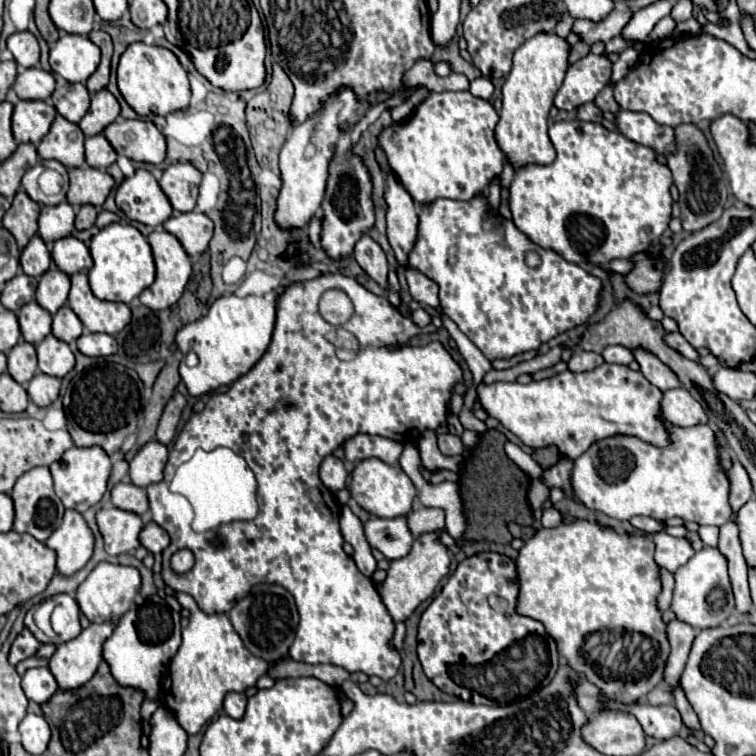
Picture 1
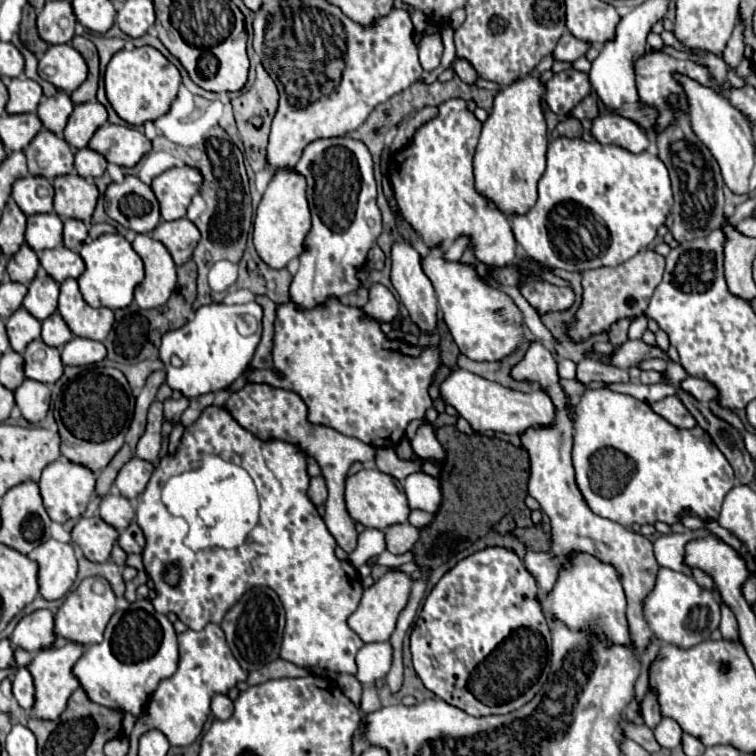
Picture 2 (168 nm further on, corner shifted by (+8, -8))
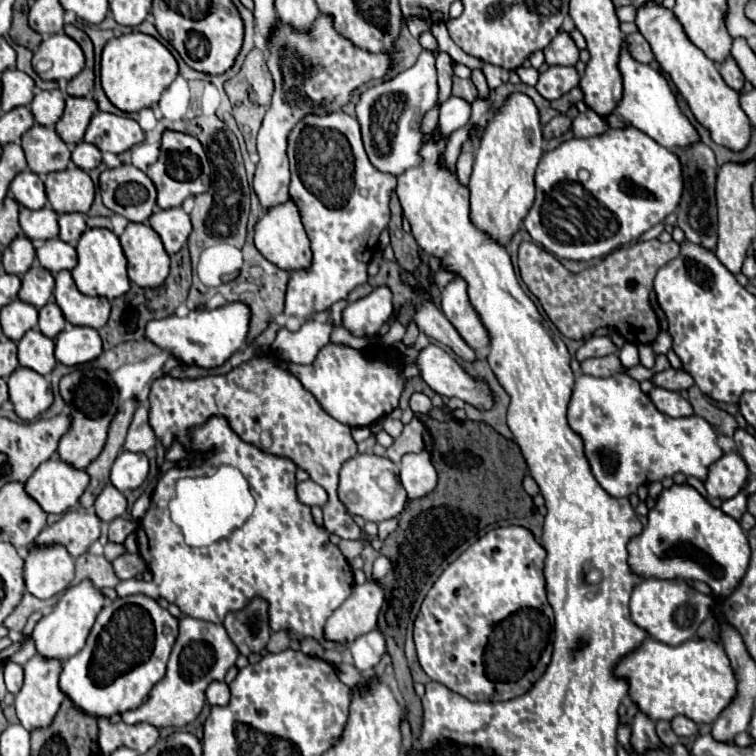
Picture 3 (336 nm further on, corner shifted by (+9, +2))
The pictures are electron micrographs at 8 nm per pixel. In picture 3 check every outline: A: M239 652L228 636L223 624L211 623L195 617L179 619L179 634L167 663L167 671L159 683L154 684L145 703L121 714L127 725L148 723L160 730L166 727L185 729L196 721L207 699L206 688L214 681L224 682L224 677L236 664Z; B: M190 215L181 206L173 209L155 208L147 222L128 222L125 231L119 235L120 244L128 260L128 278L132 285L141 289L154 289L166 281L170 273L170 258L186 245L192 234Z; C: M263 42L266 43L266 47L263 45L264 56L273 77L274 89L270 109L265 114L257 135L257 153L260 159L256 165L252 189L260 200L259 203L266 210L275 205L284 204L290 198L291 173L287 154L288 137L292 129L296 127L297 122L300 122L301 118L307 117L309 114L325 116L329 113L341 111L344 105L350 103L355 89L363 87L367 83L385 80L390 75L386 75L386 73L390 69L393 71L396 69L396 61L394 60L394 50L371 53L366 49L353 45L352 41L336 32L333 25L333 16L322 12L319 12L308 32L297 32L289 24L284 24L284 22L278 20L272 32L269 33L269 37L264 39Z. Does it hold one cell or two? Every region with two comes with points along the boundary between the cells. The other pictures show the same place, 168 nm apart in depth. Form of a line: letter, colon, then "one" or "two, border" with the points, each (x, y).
A: one
B: two, border (148, 221), (149, 226), (159, 237), (163, 248), (170, 256)
C: one

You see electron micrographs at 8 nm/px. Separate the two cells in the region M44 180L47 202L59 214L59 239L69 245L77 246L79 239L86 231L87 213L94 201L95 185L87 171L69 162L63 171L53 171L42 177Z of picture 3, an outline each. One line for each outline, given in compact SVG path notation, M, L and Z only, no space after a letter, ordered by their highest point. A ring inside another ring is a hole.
M69 162L63 171L53 171L42 178L47 202L56 213L89 213L95 185L87 171Z
M78 212L59 214L59 239L69 245L77 246L82 233L86 231L86 219L87 214Z

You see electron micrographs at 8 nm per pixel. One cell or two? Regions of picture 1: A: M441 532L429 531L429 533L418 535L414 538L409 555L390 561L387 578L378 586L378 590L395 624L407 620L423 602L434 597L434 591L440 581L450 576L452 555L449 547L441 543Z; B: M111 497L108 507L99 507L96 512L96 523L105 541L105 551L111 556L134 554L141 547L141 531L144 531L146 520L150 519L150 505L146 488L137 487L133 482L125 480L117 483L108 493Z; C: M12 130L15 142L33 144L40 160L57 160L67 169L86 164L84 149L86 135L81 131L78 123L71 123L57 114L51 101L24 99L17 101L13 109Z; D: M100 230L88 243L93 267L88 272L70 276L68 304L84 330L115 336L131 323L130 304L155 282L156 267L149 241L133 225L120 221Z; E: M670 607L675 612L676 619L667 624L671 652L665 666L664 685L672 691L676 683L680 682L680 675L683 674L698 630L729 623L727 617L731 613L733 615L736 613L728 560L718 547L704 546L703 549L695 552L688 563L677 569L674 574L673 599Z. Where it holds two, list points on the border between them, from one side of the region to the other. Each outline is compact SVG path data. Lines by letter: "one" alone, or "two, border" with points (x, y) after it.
A: one
B: two, border (109, 504), (136, 512), (145, 520)
C: two, border (58, 114), (52, 120), (48, 131), (36, 147)
D: two, border (88, 272), (87, 280), (90, 290), (97, 297), (129, 304)
E: two, border (676, 619), (679, 618), (688, 622), (697, 630)

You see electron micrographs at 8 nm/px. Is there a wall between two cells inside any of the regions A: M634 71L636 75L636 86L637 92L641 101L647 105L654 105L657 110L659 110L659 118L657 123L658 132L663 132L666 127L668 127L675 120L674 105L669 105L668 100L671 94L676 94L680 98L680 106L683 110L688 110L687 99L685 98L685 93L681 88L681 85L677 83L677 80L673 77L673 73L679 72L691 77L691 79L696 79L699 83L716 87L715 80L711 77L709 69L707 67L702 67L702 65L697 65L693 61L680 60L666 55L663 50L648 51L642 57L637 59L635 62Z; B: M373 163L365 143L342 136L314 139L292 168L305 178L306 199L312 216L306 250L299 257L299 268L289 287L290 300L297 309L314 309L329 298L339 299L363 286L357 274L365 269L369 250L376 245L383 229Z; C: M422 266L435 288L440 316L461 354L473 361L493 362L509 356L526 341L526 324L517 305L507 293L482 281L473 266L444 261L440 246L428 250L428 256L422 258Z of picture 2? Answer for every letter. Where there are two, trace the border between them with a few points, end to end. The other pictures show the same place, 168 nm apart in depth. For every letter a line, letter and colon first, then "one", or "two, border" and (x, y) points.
A: one
B: one
C: one

